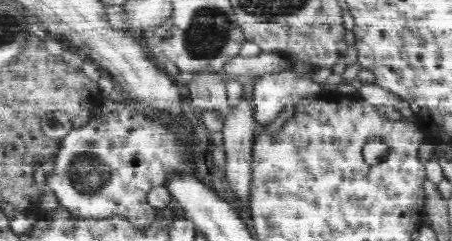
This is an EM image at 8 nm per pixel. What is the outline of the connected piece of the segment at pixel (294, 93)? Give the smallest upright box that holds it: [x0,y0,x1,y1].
[253,69,323,125]

